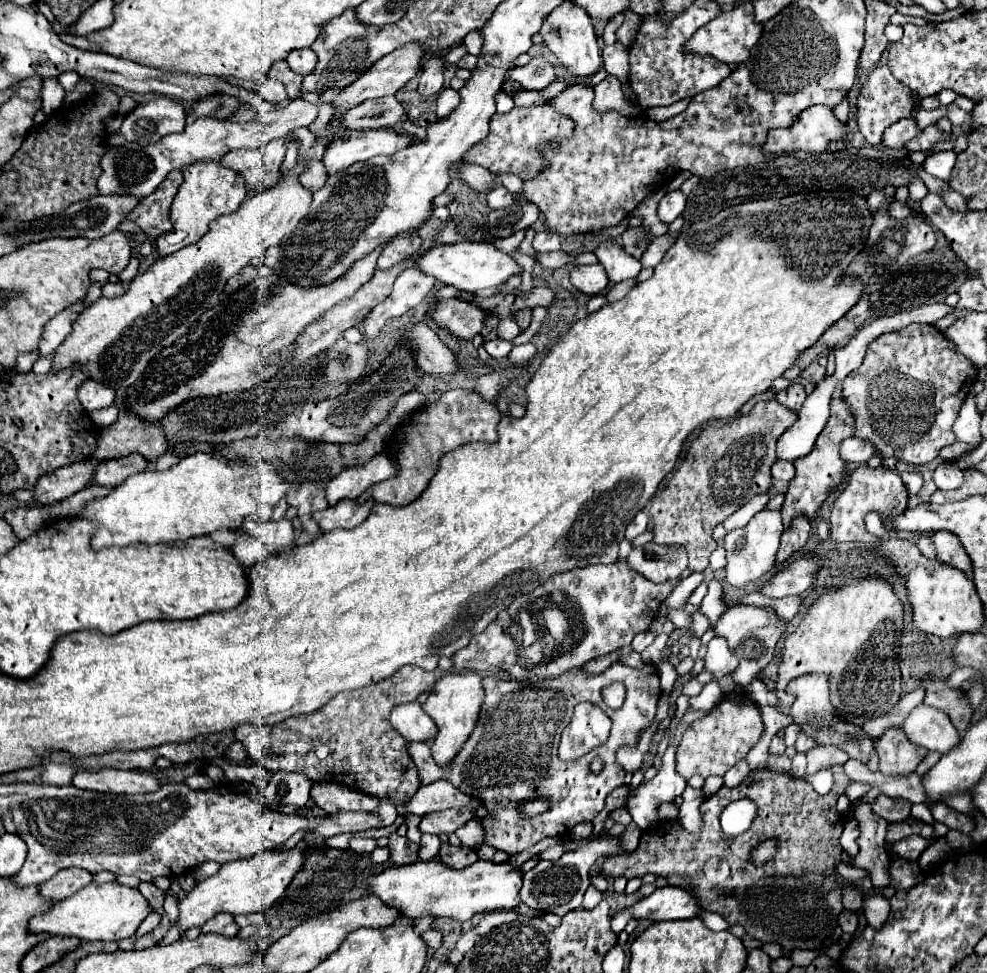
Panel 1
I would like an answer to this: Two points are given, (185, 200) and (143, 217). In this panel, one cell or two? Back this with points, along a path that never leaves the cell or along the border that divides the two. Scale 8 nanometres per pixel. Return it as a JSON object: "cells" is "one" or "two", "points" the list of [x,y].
{"cells":"two","points":[[156,239],[172,230],[173,223],[170,219],[170,213],[178,189],[183,183],[182,170]]}

